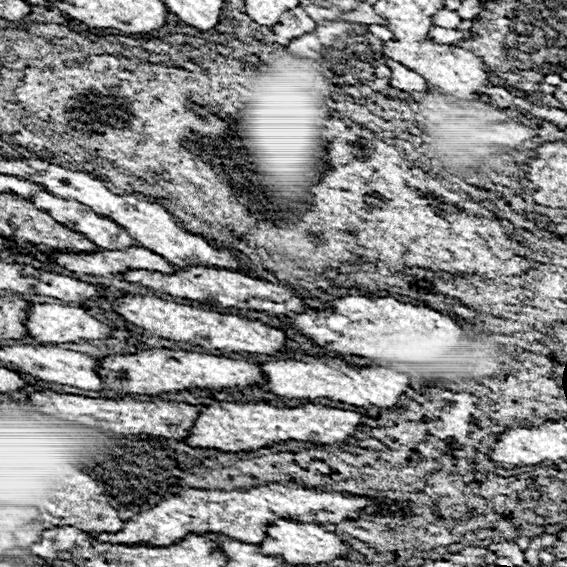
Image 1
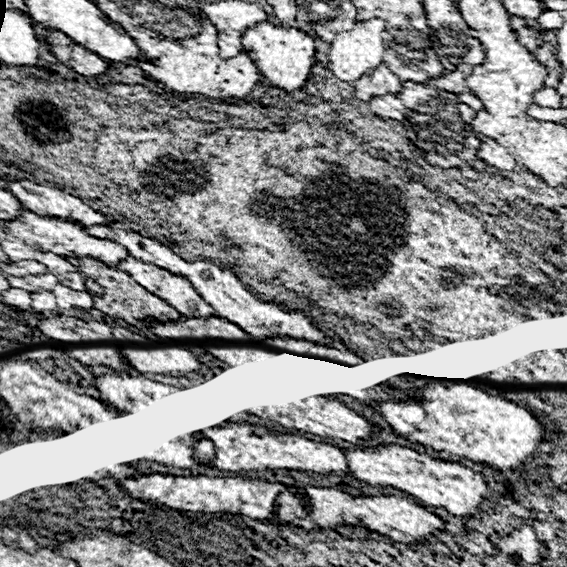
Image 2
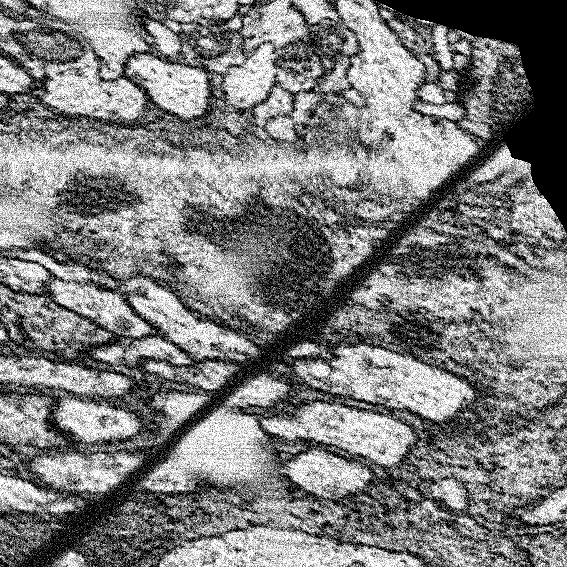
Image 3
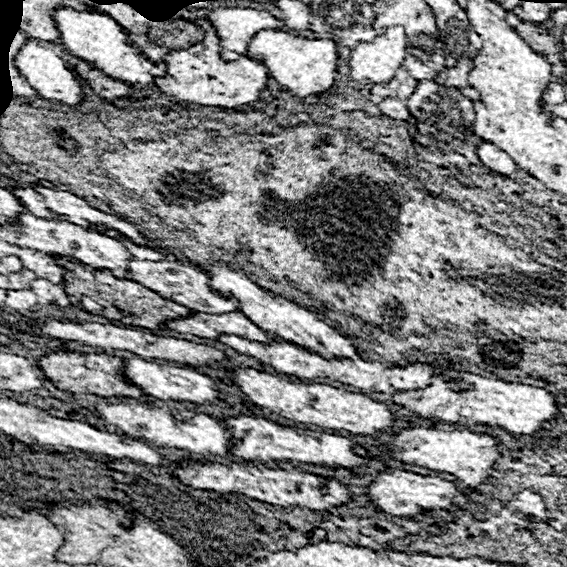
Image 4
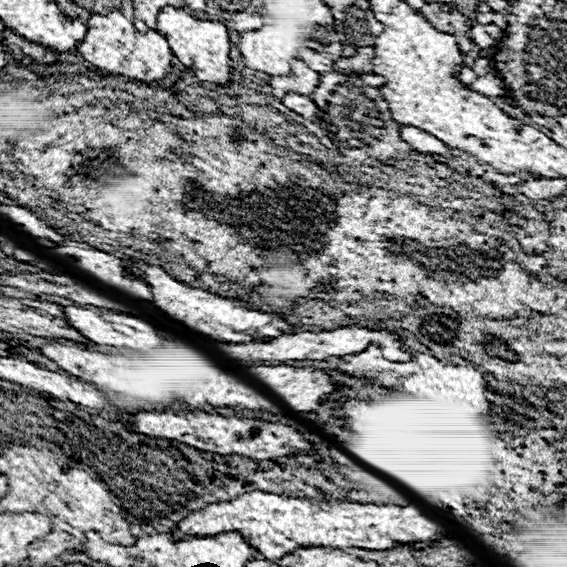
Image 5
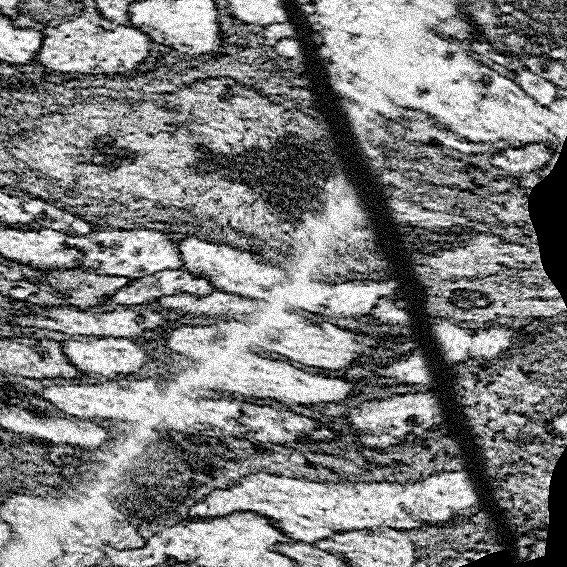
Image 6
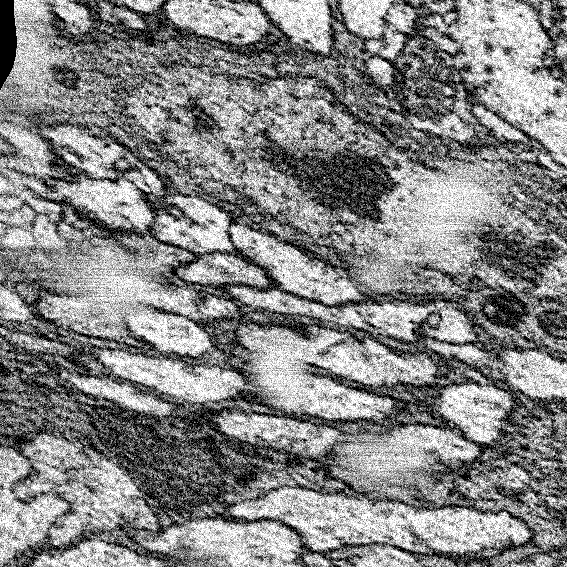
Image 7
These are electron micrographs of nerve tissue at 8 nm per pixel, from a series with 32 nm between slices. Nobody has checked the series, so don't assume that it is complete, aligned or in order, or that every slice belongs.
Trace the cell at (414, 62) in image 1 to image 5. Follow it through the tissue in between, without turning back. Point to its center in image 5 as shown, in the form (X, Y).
(422, 65)

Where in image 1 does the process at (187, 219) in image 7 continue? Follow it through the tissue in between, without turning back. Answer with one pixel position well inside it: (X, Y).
(106, 235)

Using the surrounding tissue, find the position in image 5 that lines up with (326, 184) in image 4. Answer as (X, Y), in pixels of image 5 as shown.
(258, 183)

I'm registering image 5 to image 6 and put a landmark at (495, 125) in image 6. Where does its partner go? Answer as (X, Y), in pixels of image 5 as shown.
(523, 163)

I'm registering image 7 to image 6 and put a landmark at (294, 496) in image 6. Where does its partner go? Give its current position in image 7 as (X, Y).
(312, 508)

